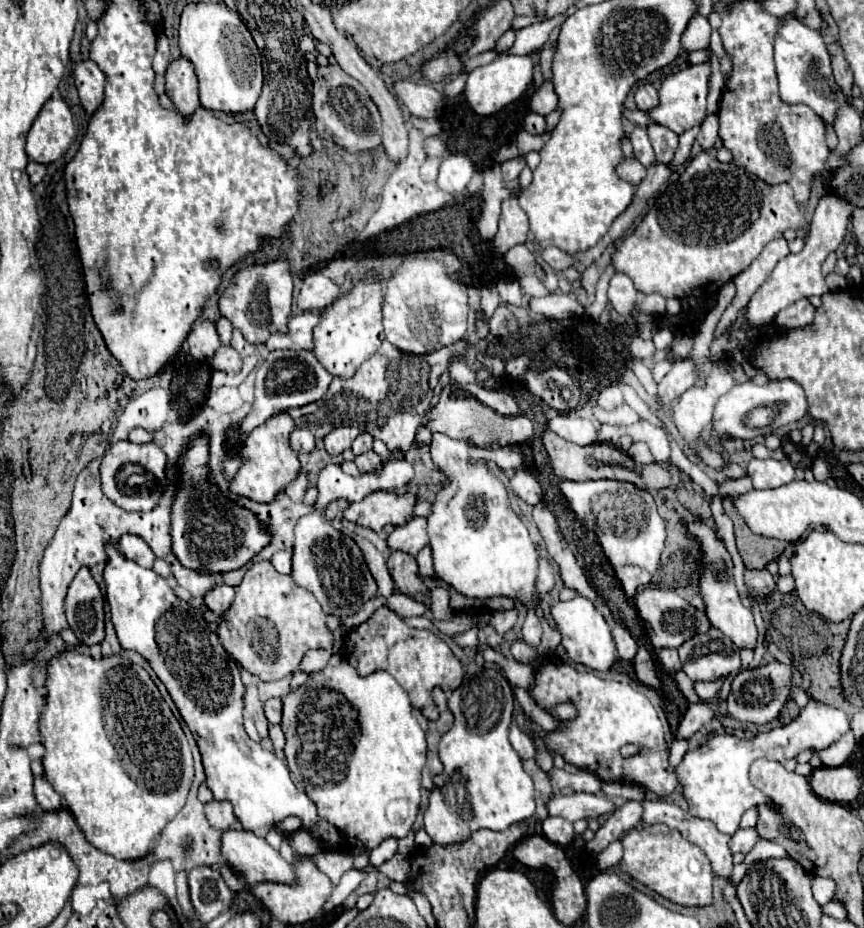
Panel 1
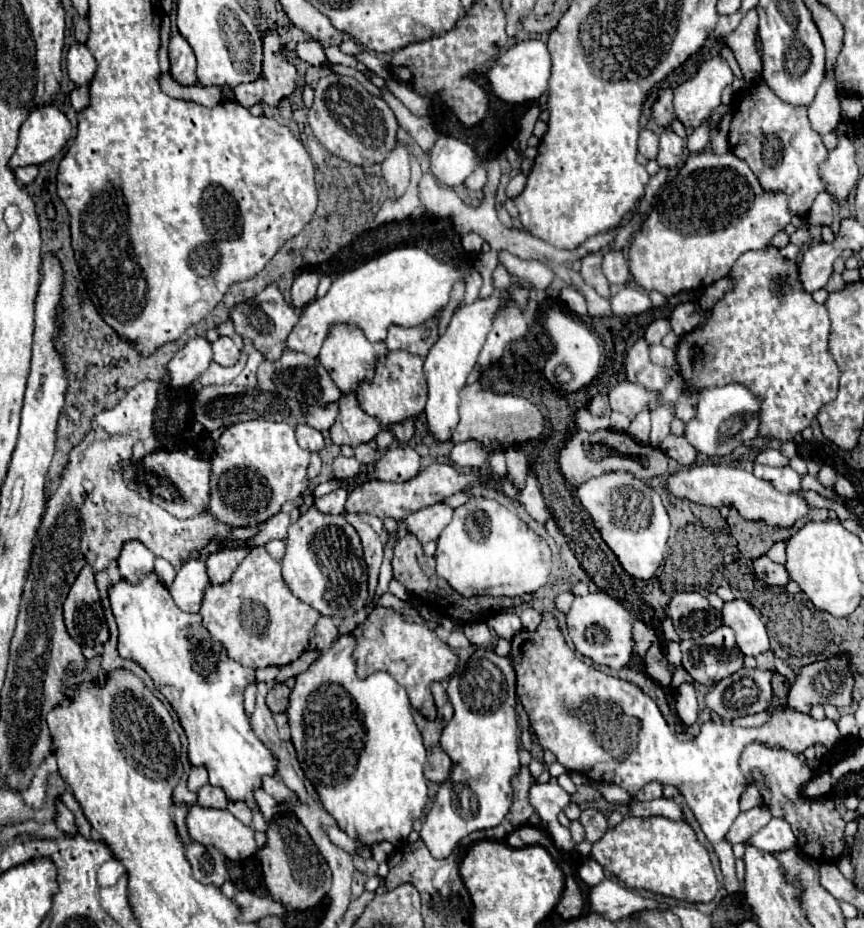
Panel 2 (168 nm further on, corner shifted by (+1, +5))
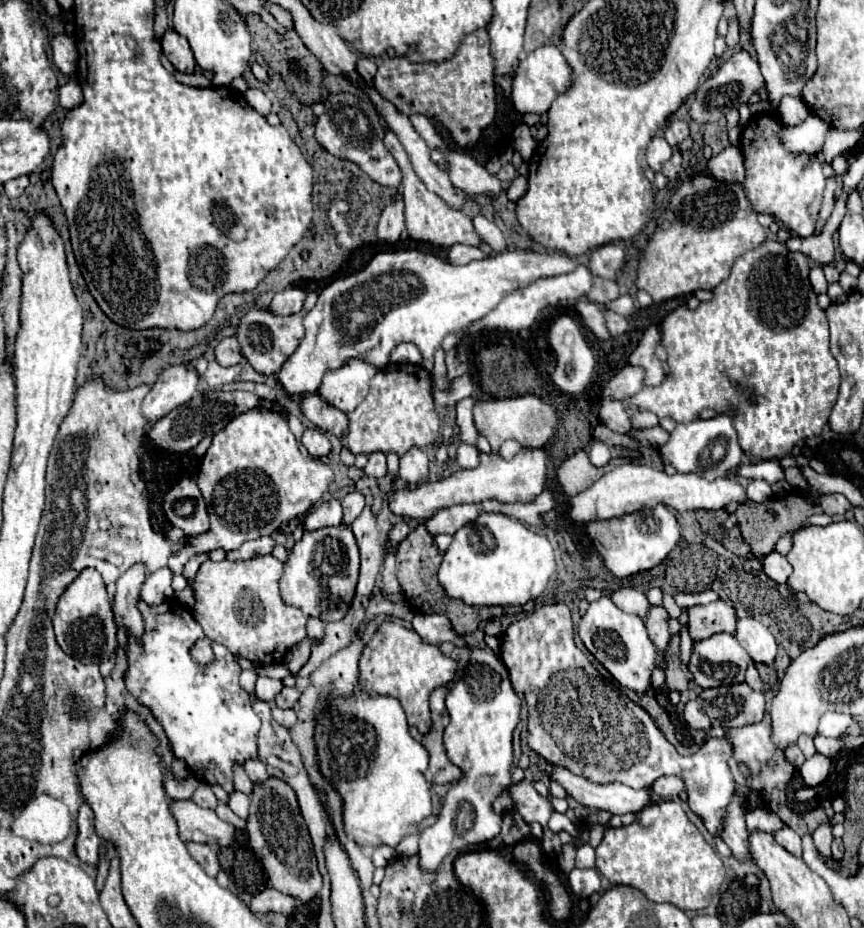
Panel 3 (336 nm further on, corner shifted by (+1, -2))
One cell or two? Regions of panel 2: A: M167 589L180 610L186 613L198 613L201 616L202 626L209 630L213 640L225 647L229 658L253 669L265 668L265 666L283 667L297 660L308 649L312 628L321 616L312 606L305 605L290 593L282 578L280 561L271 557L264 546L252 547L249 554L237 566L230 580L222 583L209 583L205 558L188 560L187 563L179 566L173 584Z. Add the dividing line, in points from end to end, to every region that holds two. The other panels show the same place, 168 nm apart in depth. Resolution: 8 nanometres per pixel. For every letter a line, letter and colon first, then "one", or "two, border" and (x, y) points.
A: two, border (208, 583), (201, 593), (198, 613)

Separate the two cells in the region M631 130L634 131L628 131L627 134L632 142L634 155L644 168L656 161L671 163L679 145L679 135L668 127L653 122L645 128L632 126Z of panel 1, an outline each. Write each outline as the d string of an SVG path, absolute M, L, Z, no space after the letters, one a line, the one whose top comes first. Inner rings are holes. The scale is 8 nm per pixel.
M653 123L645 127L657 161L671 163L679 145L679 139L674 131Z
M638 126L631 127L632 133L628 131L629 140L632 142L632 148L636 159L644 165L644 168L657 161L654 150L650 143L646 129Z

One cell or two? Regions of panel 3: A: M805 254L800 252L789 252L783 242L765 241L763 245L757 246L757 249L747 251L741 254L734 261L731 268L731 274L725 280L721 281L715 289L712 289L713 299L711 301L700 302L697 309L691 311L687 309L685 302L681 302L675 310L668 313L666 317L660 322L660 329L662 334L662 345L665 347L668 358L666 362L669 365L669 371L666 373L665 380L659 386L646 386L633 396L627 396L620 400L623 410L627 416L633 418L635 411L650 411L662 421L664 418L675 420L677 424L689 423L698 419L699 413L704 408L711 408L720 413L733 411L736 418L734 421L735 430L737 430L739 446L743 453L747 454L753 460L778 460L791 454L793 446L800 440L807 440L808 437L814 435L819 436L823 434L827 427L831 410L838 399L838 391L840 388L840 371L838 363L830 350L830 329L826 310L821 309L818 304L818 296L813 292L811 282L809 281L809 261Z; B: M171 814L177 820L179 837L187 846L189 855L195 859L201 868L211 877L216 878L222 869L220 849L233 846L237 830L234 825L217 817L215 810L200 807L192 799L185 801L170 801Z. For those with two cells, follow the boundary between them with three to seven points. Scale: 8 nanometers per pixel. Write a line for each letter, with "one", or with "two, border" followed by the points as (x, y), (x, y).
A: one
B: two, border (186, 844), (189, 841), (203, 842), (215, 845), (219, 849)

